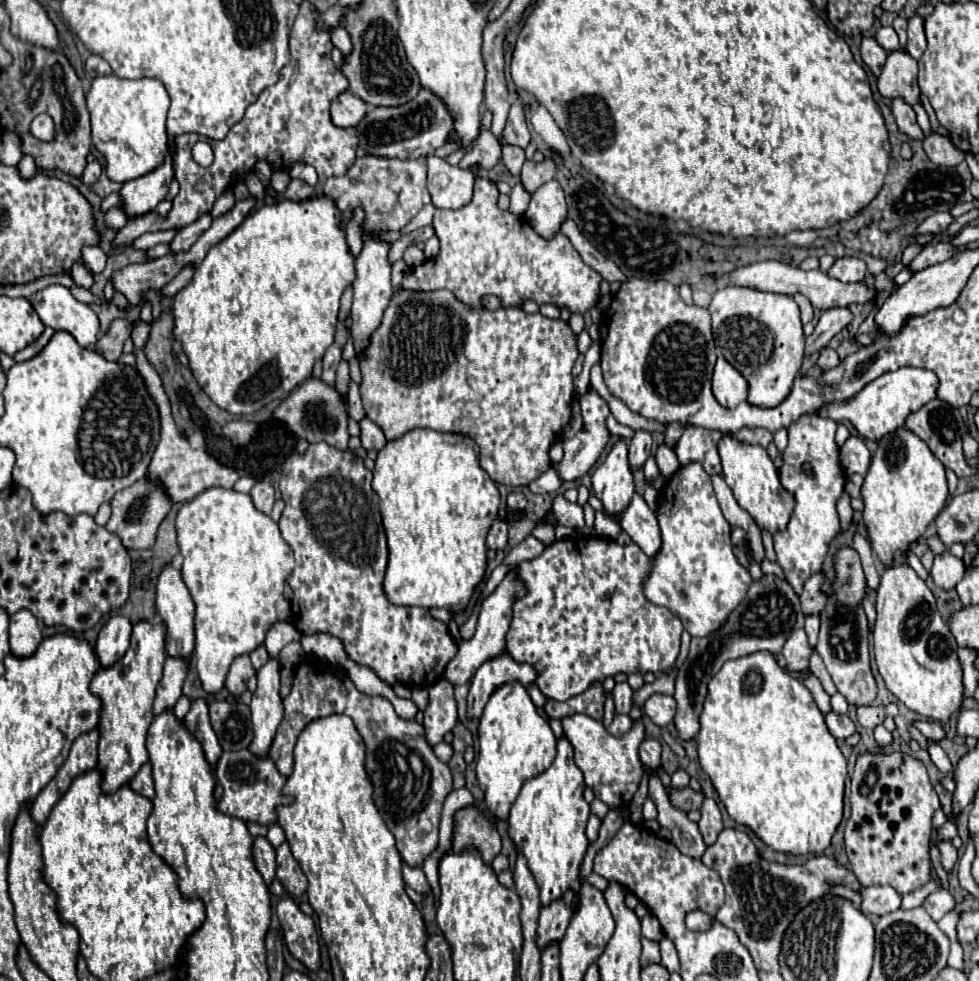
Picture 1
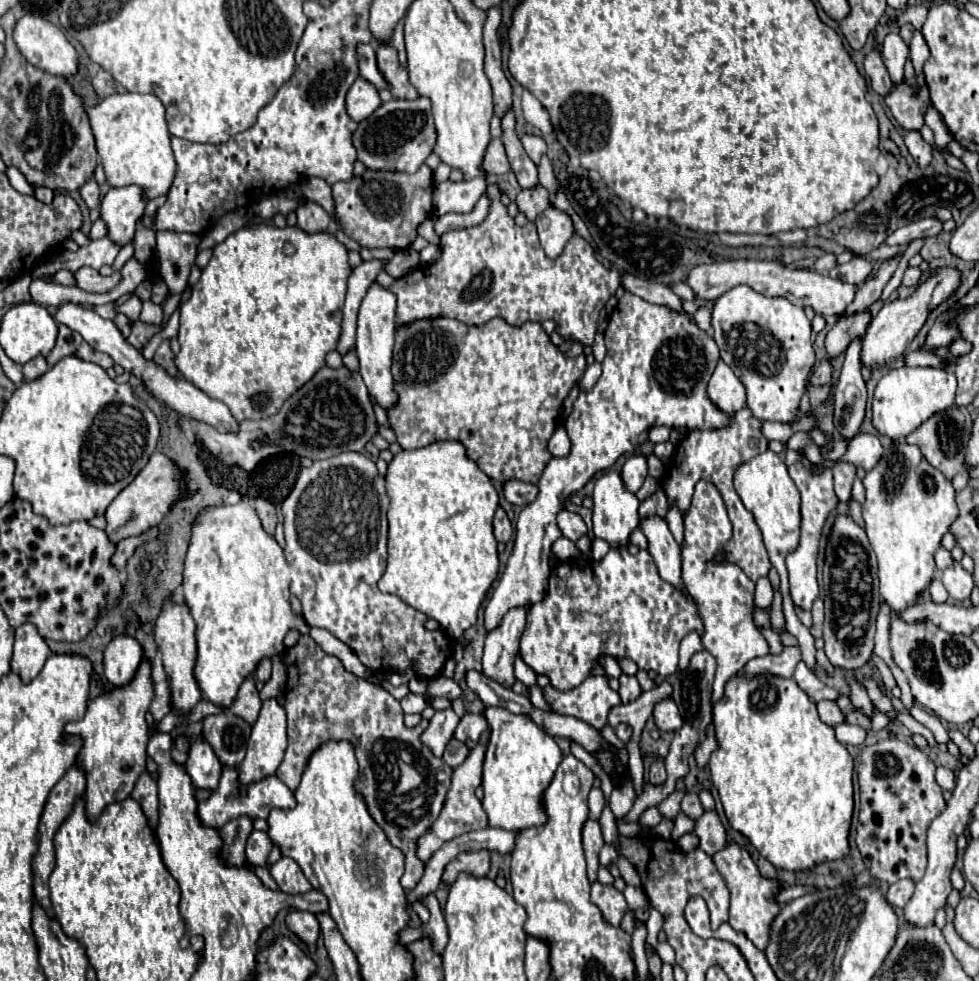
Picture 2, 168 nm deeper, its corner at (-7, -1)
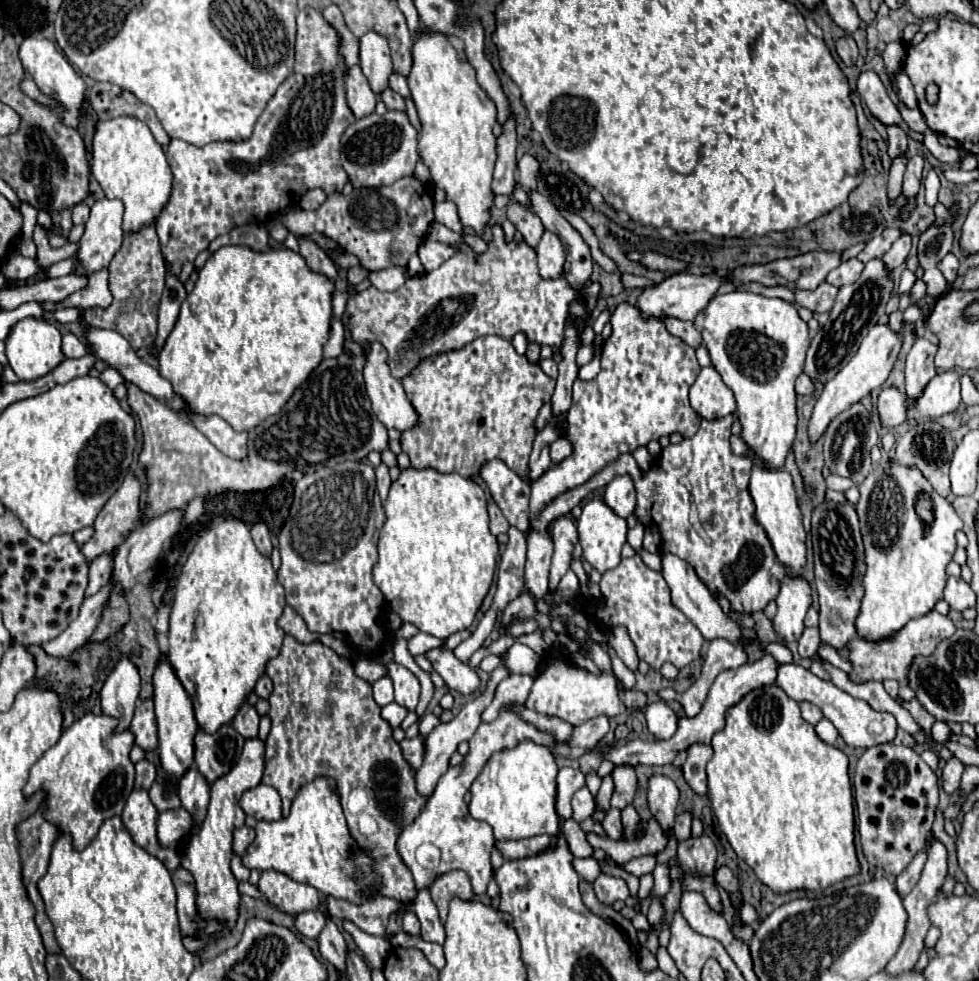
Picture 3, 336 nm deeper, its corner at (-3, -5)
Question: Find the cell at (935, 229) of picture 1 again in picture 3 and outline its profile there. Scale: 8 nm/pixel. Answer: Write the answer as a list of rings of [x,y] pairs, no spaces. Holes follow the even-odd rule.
[[[884,229],[882,231],[882,235],[878,235],[878,237],[874,237],[874,239],[870,239],[868,243],[866,243],[866,247],[864,247],[864,251],[858,255],[858,259],[862,261],[862,263],[868,263],[870,259],[874,259],[874,257],[882,257],[886,251],[888,251],[888,247],[892,247],[892,243],[900,237],[900,229]]]

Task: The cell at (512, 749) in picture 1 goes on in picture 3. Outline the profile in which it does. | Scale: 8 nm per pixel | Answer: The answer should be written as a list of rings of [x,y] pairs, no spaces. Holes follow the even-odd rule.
[[[532,741],[518,743],[514,749],[500,751],[488,759],[482,773],[470,787],[470,815],[492,827],[496,841],[518,841],[534,835],[556,835],[560,817],[556,813],[556,775],[558,767],[548,747]]]

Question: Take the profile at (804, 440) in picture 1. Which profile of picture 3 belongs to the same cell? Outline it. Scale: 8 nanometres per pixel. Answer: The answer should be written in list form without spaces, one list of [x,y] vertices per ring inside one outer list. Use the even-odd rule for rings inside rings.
[[[804,577],[784,579],[780,593],[776,597],[776,617],[772,619],[774,631],[782,639],[782,643],[798,641],[804,631],[804,617],[808,607],[812,605],[810,585]]]

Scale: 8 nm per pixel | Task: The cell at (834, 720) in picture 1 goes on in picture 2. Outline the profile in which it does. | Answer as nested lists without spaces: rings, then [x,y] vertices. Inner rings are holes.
[[[818,701],[816,705],[818,705],[820,719],[822,719],[826,725],[836,727],[836,725],[840,725],[840,723],[844,723],[844,721],[846,721],[846,719],[844,719],[842,709],[840,709],[834,701]]]

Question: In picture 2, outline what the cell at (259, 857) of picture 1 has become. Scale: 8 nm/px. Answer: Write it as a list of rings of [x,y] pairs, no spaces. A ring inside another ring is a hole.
[[[252,831],[246,843],[246,859],[254,867],[266,867],[272,851],[272,839],[266,831]]]

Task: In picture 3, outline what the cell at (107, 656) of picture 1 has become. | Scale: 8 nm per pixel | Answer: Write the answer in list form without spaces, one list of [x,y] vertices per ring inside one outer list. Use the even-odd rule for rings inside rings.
[[[120,659],[114,671],[108,675],[100,691],[100,707],[108,717],[118,719],[114,733],[122,733],[130,727],[136,699],[140,693],[140,675],[130,659]]]

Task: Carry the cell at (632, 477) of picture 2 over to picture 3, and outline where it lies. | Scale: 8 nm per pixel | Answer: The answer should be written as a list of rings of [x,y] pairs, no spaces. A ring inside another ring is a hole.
[[[628,475],[616,477],[608,487],[602,491],[602,501],[618,515],[618,517],[628,517],[634,507],[636,507],[636,489],[634,483]]]

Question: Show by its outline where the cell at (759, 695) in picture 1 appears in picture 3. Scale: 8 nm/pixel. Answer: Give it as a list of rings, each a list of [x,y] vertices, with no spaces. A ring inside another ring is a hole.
[[[768,685],[768,687],[754,689],[738,705],[730,707],[726,711],[726,727],[712,737],[712,749],[714,749],[714,755],[706,765],[708,799],[714,807],[714,815],[718,819],[720,831],[726,835],[726,839],[732,845],[732,849],[736,851],[736,855],[754,869],[758,881],[768,885],[774,893],[784,895],[790,891],[820,891],[820,889],[826,889],[834,883],[840,883],[840,881],[860,873],[860,863],[858,863],[856,847],[854,847],[854,799],[852,799],[852,787],[850,787],[850,777],[848,777],[848,757],[840,749],[826,745],[816,735],[814,727],[800,717],[798,703],[794,699],[790,699],[780,687]]]

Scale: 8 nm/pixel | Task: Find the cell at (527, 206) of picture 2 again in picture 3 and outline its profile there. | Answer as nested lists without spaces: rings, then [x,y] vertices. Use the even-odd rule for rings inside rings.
[[[520,203],[508,205],[508,221],[522,233],[524,241],[536,249],[540,243],[540,237],[544,233],[544,225],[540,223],[540,217],[534,215],[530,209],[522,207]]]

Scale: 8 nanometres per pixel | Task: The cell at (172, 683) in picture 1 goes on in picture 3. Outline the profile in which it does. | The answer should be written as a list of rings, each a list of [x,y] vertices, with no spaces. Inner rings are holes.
[[[142,701],[136,707],[134,719],[130,723],[130,731],[134,735],[134,743],[144,751],[154,751],[158,747],[158,731],[156,731],[156,715],[154,701]]]

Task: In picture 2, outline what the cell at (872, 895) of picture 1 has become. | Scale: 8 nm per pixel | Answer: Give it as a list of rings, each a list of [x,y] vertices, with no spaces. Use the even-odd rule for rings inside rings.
[[[900,879],[886,891],[886,901],[892,907],[904,907],[910,901],[912,893],[914,893],[914,883],[910,879]]]

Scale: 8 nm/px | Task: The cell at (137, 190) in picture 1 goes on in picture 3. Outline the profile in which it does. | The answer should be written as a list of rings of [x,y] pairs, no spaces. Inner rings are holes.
[[[100,199],[92,205],[90,209],[90,219],[84,225],[84,235],[78,241],[78,249],[74,253],[74,273],[76,275],[90,275],[96,273],[100,269],[104,269],[110,261],[112,255],[116,255],[116,251],[120,249],[124,231],[122,231],[122,213],[124,213],[124,205],[118,199]]]

